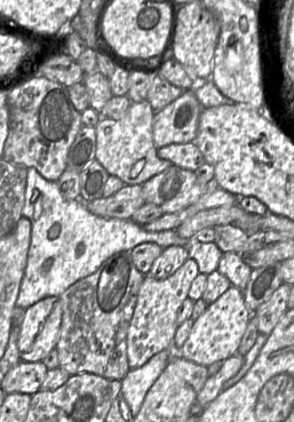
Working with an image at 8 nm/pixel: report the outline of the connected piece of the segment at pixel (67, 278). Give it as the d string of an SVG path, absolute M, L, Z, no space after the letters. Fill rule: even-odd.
M27 168L25 200L22 216L31 223L31 240L27 256L27 264L21 282L16 306L27 309L46 297L60 297L72 284L94 272L110 257L123 251L131 251L142 243L156 243L165 248L180 245L188 248L189 241L178 235L176 230L158 232L147 231L133 220L105 218L91 213L86 203L80 199L66 199L60 192L57 182L48 181L33 168Z

